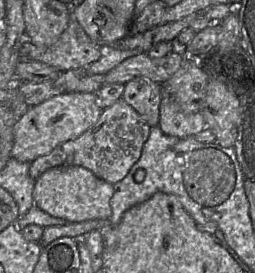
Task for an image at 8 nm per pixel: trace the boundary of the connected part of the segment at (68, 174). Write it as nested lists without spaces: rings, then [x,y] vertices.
[[[63,165],[50,168],[35,179],[33,200],[34,205],[42,211],[68,222],[110,220],[112,216],[110,199],[113,193],[113,184],[98,178],[87,168]]]

